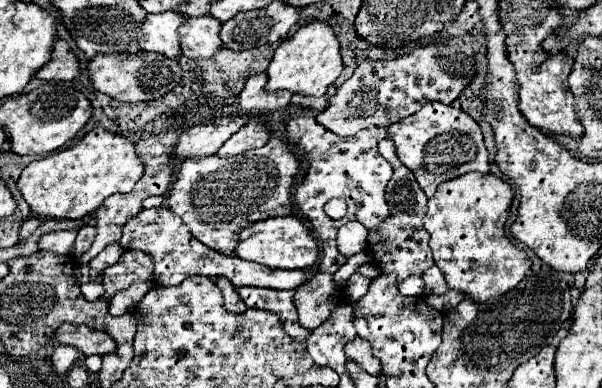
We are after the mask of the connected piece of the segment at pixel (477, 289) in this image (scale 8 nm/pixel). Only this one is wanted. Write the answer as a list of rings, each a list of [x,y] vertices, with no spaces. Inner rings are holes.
[[[465,173],[437,187],[437,193],[427,203],[423,217],[429,231],[429,247],[435,265],[445,275],[449,289],[465,293],[475,303],[501,297],[531,269],[531,259],[523,249],[517,249],[505,235],[505,221],[509,217],[513,191],[509,183],[495,175]]]

